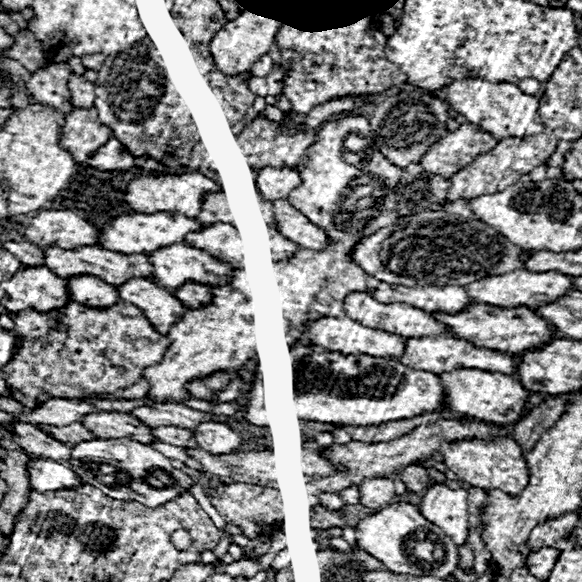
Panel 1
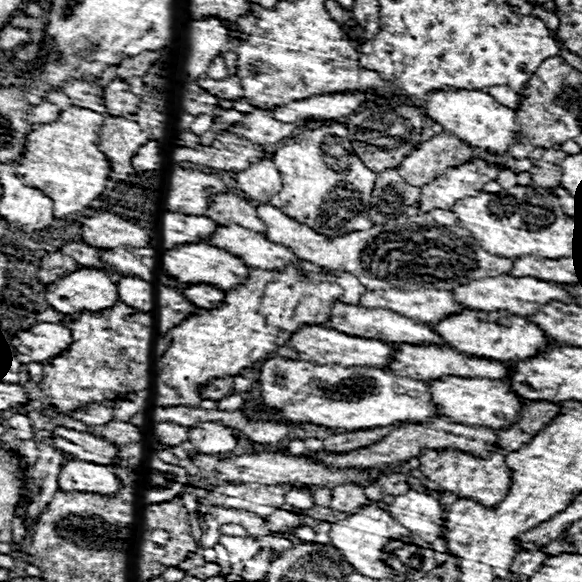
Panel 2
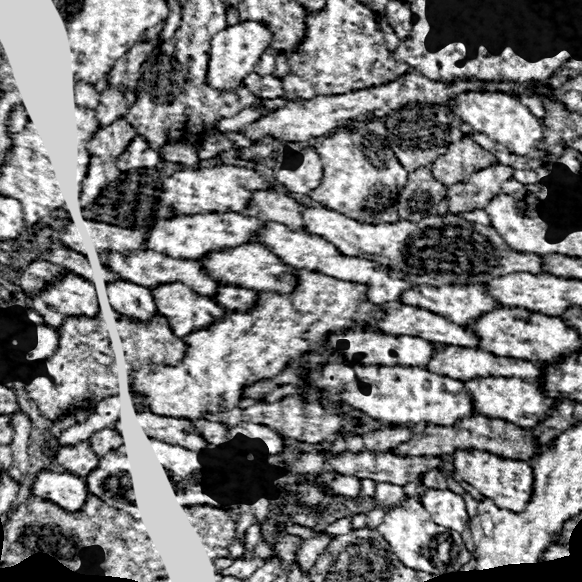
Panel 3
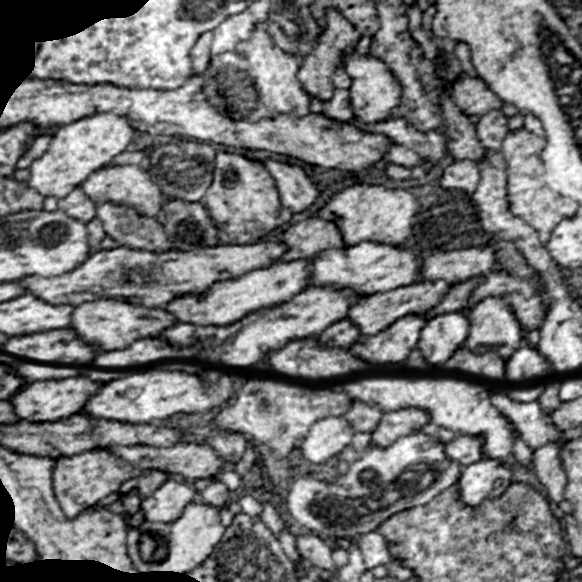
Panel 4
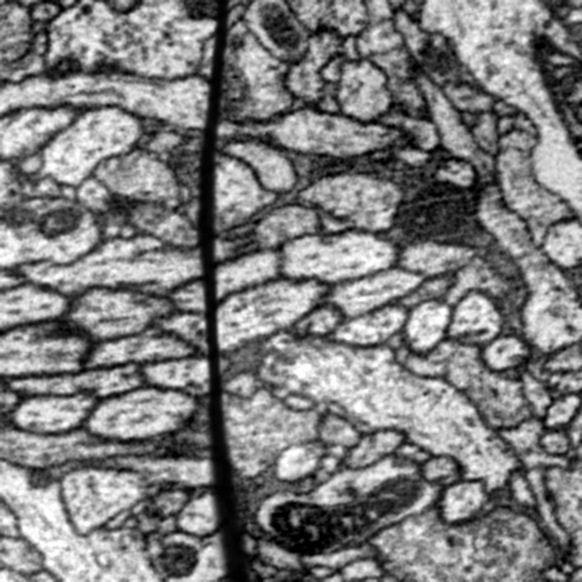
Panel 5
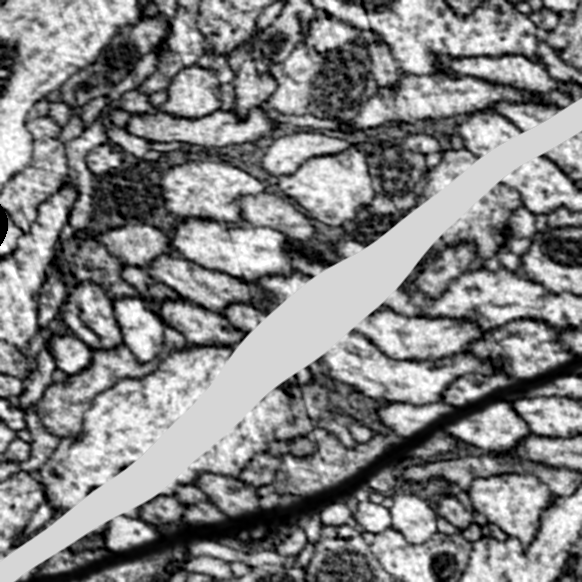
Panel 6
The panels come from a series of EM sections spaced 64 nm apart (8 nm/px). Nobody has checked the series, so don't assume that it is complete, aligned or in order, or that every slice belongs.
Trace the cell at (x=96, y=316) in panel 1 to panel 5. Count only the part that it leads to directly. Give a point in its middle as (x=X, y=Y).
(x=499, y=399)

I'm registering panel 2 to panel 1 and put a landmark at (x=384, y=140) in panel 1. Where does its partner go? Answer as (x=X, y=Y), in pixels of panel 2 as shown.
(x=361, y=142)

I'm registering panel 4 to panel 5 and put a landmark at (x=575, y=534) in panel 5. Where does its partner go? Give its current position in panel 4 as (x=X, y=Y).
(x=581, y=518)

